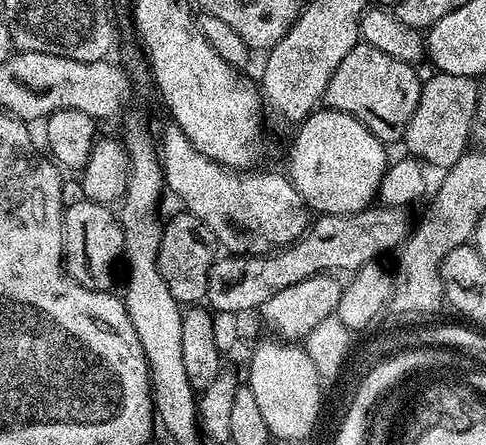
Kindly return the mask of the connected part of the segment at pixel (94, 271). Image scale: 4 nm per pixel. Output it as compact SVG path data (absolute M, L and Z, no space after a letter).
M83 200L66 206L63 211L63 263L67 274L81 287L108 292L115 277L115 264L124 256L123 226L120 218L111 214L106 205Z

